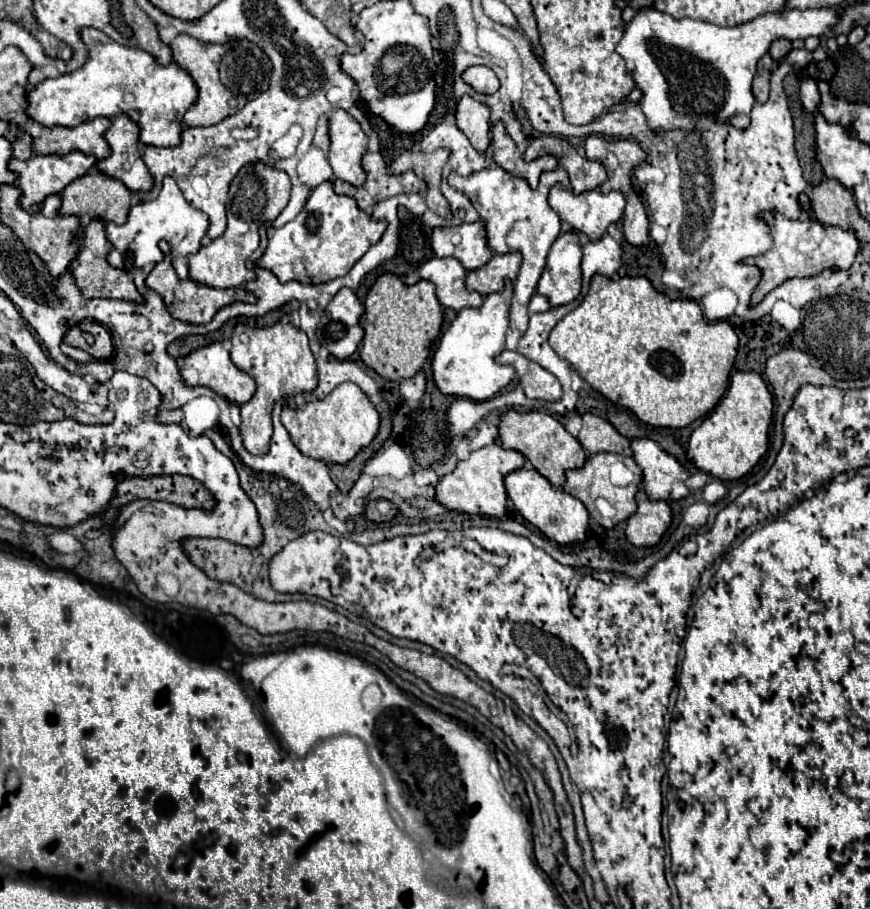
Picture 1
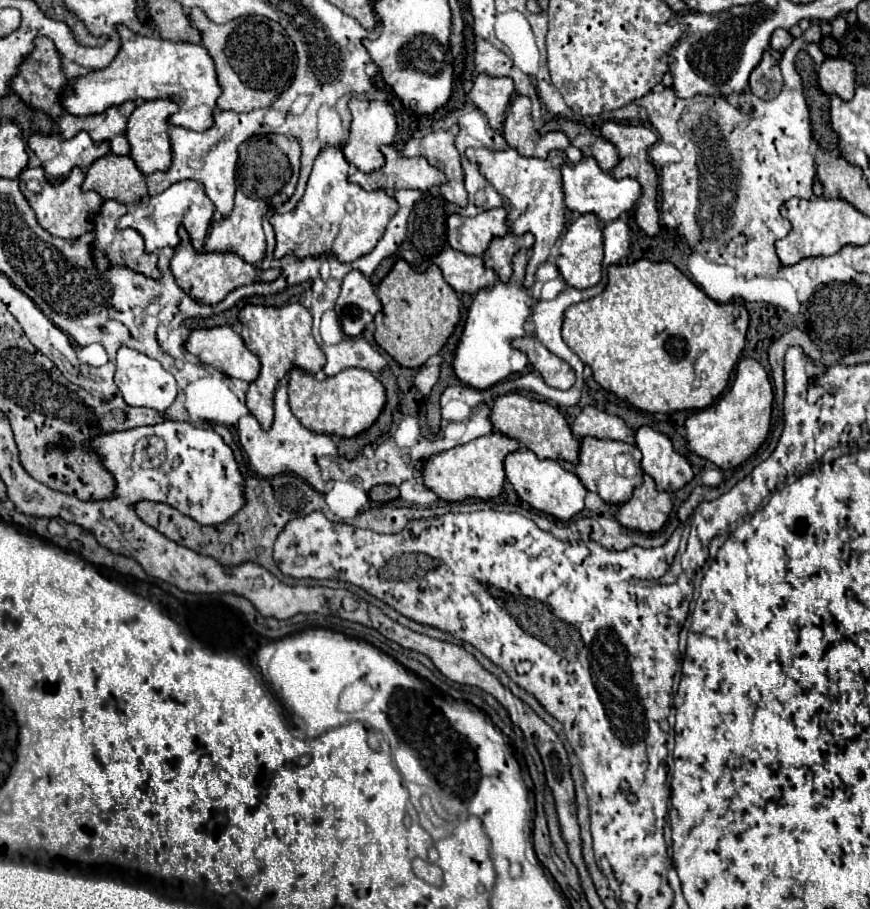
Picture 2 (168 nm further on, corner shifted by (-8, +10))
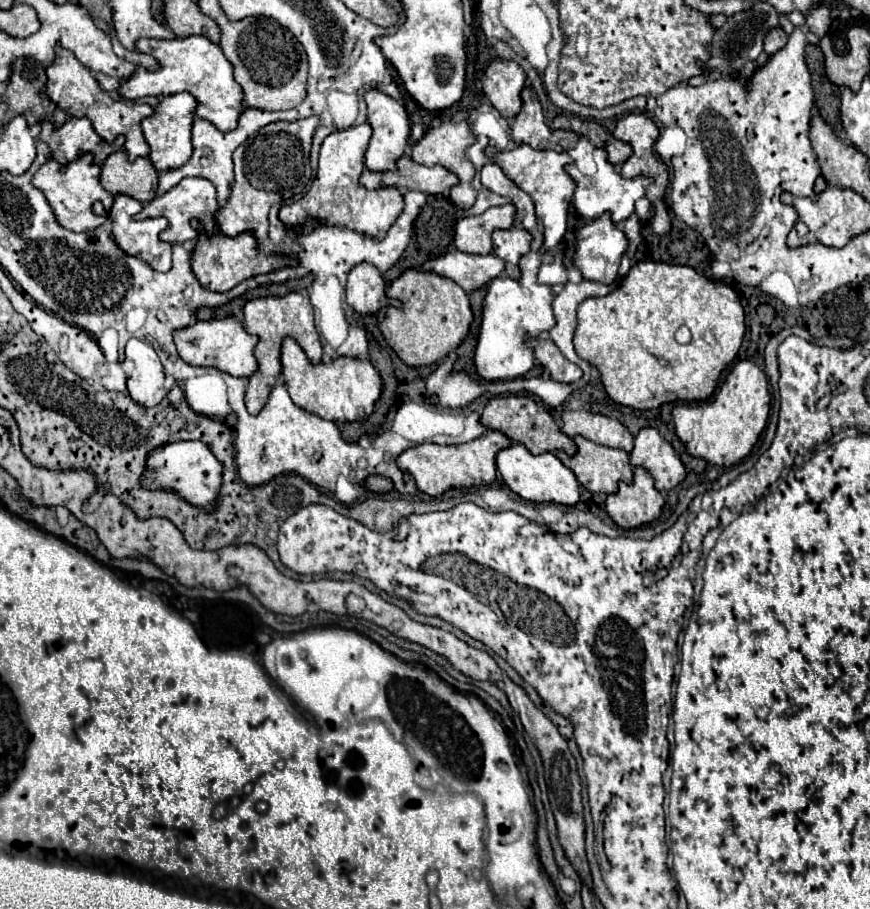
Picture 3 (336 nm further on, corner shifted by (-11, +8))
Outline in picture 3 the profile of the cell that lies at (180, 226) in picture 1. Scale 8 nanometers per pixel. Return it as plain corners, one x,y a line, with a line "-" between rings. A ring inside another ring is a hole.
187,177
183,179
179,185
175,185
173,189
169,189
165,195
155,197
153,201
149,201
141,213
137,213
137,219
147,219
147,217
165,217
169,221
169,229
161,231
159,239
165,243
183,243
183,241
191,241
197,237
197,231
191,229
189,221
197,219
207,235
215,235
217,233
217,223
215,223
215,213
217,213
219,205
215,199
215,187
211,181
201,179
201,177

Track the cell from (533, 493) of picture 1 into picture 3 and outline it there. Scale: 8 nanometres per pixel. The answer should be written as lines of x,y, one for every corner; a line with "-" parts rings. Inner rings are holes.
511,445
497,455
497,469
503,481
509,485
513,493
517,493
525,501
533,503
557,503
557,505
577,505
579,503
579,483
575,473
569,471
553,453
533,455
523,445

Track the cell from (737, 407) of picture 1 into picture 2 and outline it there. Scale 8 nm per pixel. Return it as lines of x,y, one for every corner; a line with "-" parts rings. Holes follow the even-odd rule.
742,359
736,367
736,377
728,391
710,407
694,411
686,417
686,443
688,449
720,469
732,469
744,463
766,439
772,415
772,385
768,373
756,359

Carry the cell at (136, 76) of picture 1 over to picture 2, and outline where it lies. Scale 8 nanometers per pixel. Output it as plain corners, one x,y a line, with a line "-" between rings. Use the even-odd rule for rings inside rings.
124,25
118,27
118,33
122,37
122,49
116,59
106,69
90,71
86,77
74,79
70,91
62,99
64,107
72,115
94,115
110,107
118,107
124,101
174,99
178,103
178,111
170,117
172,125
188,127
192,131
210,129
214,125
212,117
222,89
218,85
214,59
204,45
142,37

